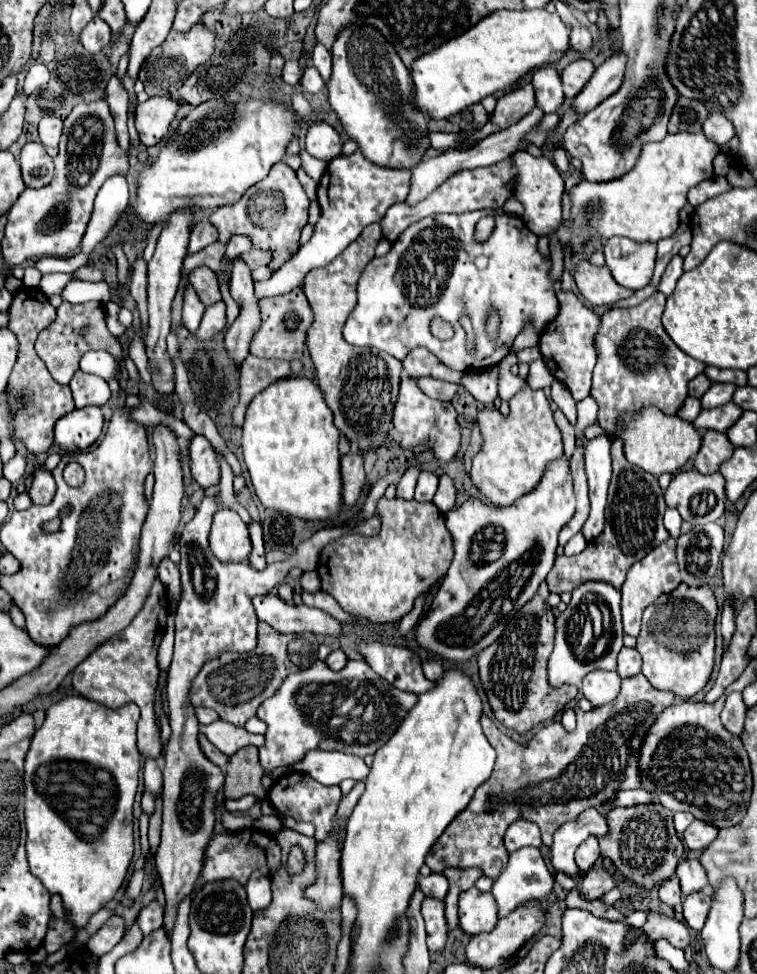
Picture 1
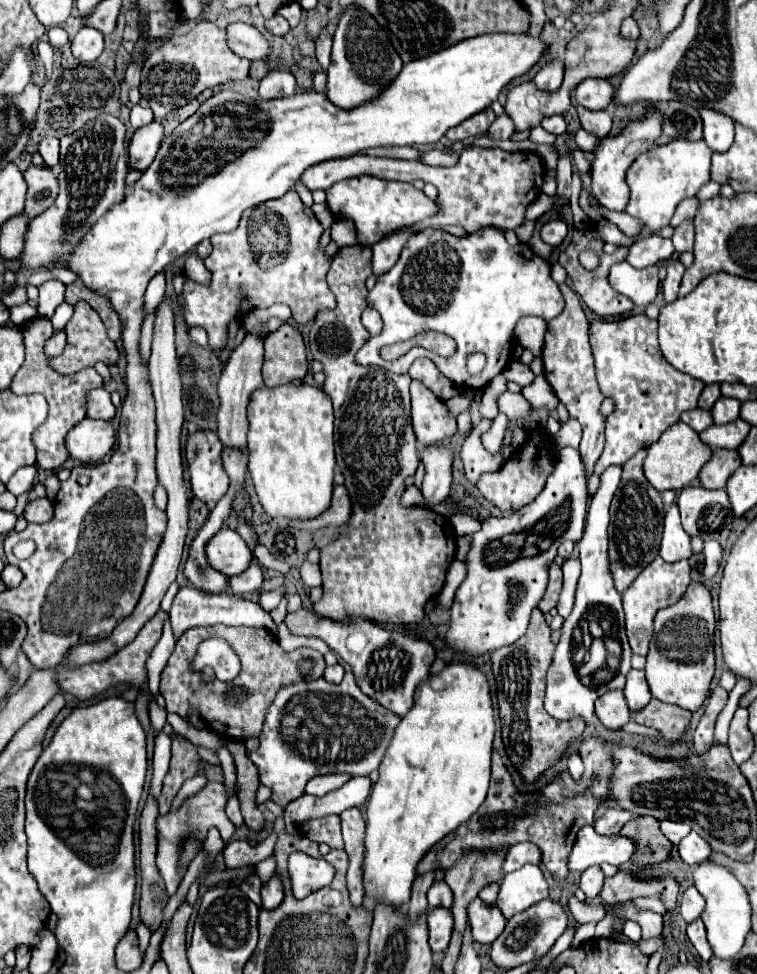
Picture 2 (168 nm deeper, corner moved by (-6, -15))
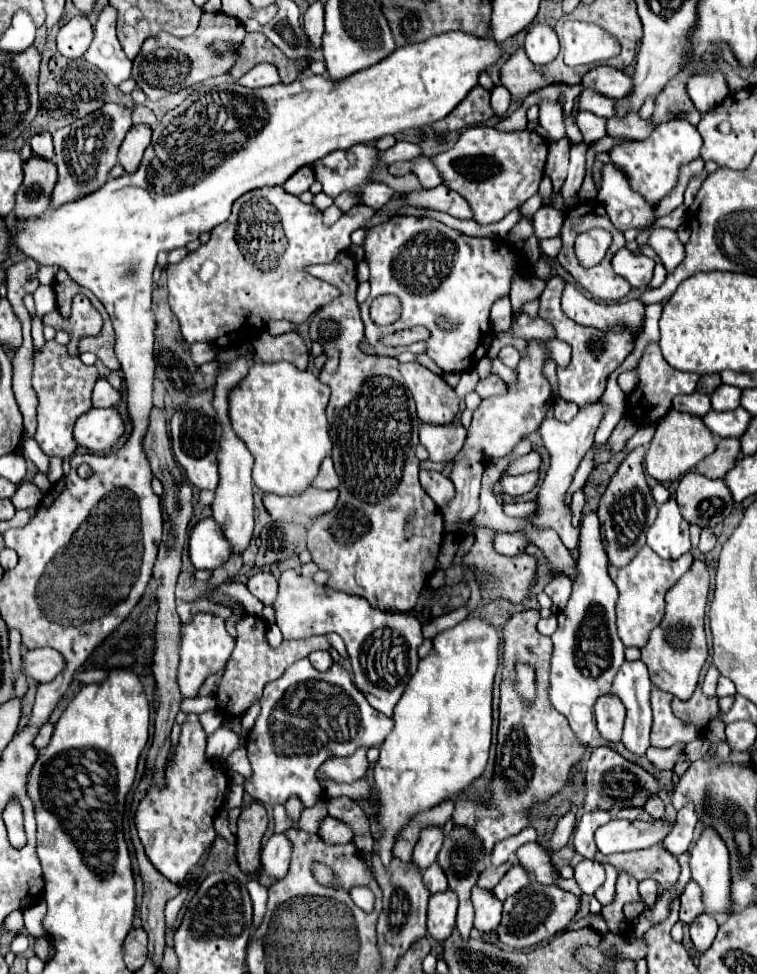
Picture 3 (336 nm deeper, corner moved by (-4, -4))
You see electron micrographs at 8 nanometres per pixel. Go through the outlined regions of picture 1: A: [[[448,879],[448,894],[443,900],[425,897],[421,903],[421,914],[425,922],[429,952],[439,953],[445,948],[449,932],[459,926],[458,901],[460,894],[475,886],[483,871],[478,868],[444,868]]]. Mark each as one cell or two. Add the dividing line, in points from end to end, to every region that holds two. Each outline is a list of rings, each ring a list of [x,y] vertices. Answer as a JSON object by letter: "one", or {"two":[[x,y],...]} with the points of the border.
{"A":{"two":[[443,899],[445,921],[449,931]]}}

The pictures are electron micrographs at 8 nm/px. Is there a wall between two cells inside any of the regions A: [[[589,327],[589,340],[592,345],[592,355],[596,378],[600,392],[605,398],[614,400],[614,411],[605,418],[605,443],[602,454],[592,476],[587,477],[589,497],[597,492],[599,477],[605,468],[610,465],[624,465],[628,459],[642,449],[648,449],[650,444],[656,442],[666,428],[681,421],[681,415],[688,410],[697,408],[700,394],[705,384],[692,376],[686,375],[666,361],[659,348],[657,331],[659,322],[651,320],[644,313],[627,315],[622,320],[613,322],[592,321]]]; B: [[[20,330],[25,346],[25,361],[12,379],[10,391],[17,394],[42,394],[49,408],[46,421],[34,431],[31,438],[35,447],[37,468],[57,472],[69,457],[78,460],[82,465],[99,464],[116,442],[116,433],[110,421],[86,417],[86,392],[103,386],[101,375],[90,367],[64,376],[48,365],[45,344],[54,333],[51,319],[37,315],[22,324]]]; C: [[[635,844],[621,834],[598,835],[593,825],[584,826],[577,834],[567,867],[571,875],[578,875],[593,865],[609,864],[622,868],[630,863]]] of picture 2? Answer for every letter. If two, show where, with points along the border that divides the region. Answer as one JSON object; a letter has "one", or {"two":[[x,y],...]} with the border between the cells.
{"A":"one","B":{"two":[[85,417],[78,421],[64,437],[65,448],[69,456]]},"C":"one"}

